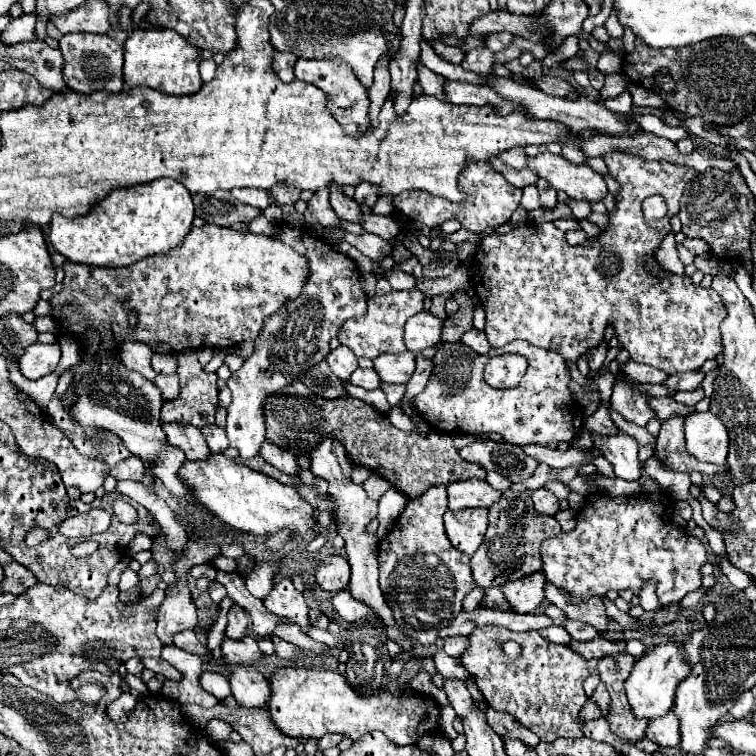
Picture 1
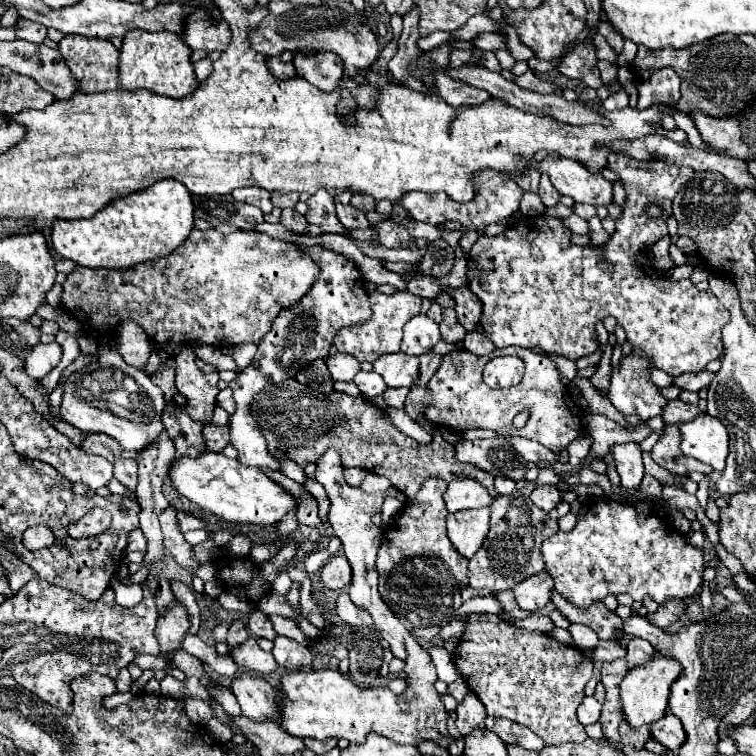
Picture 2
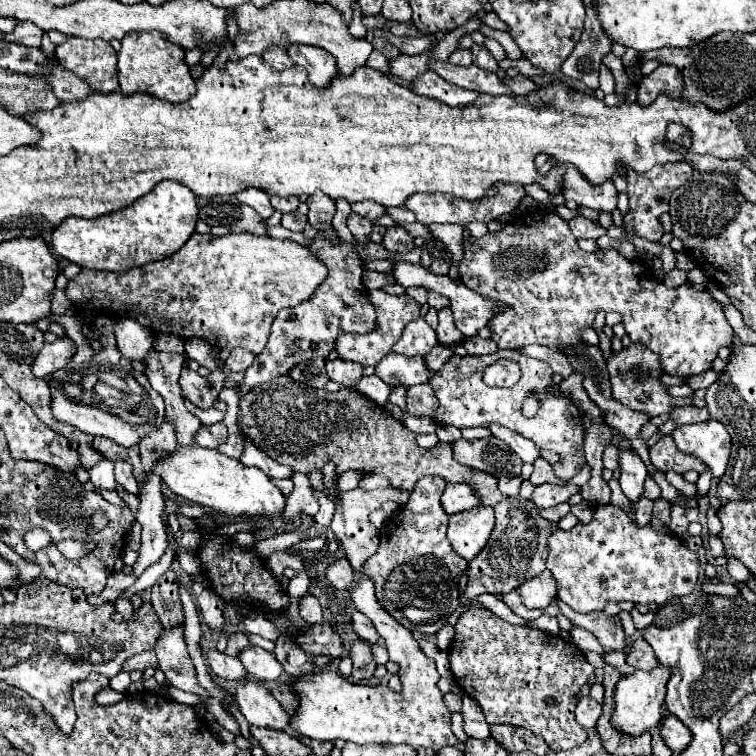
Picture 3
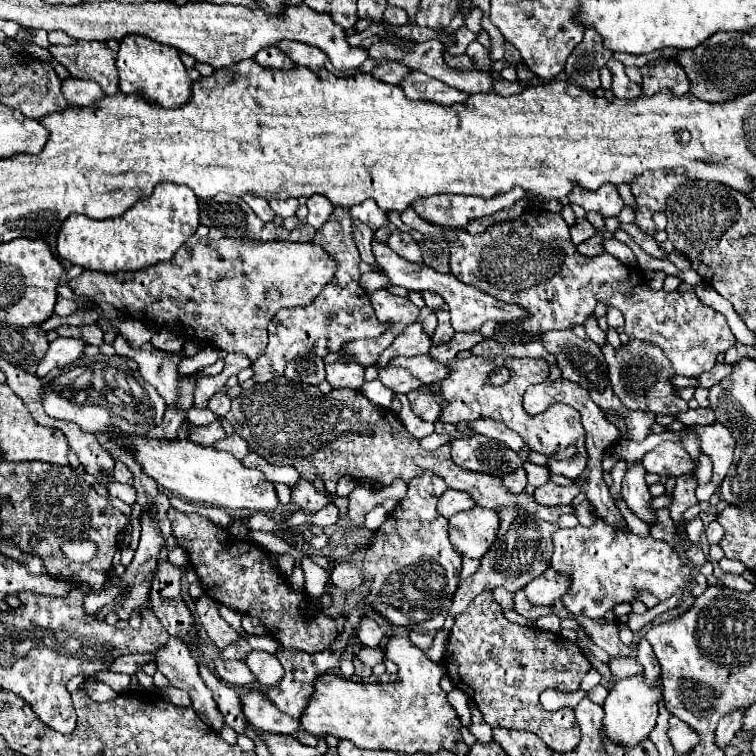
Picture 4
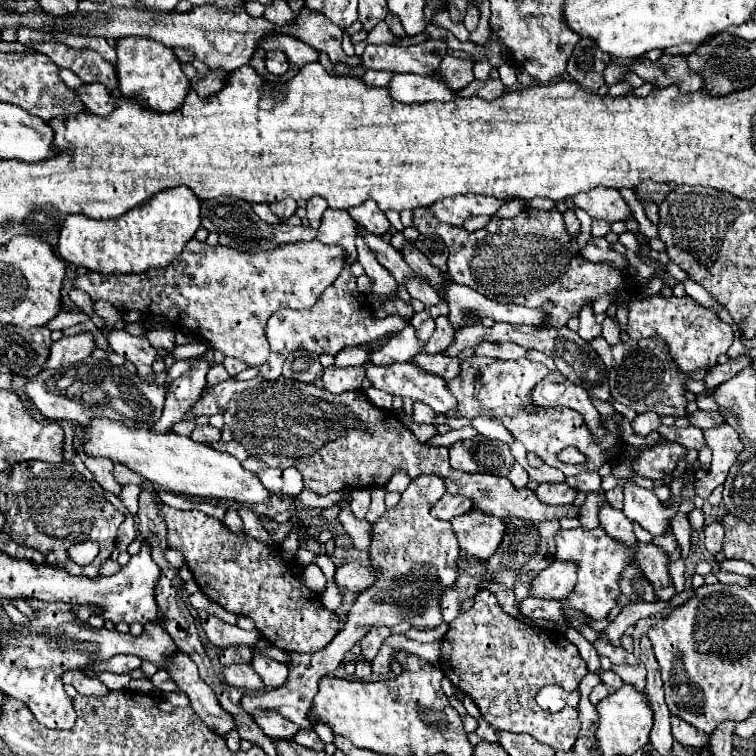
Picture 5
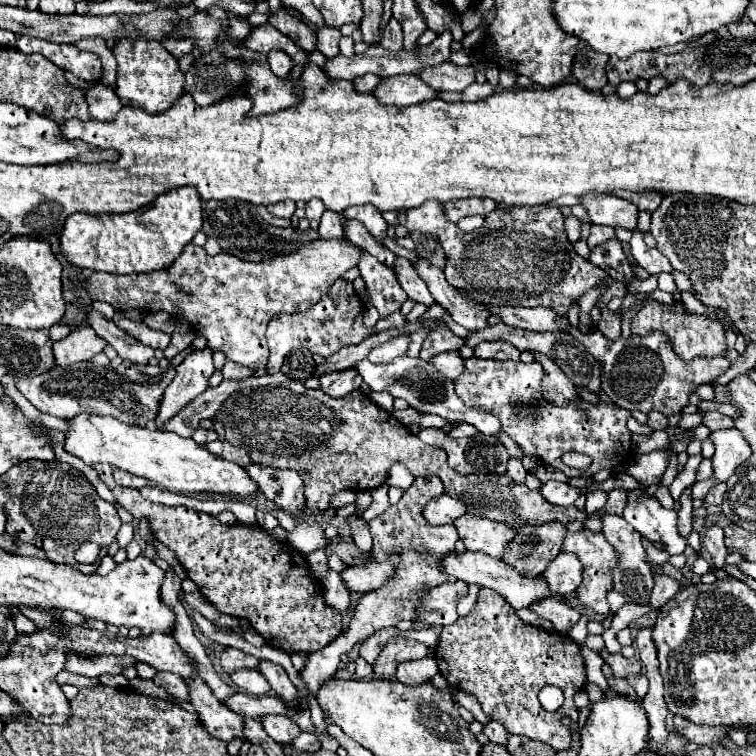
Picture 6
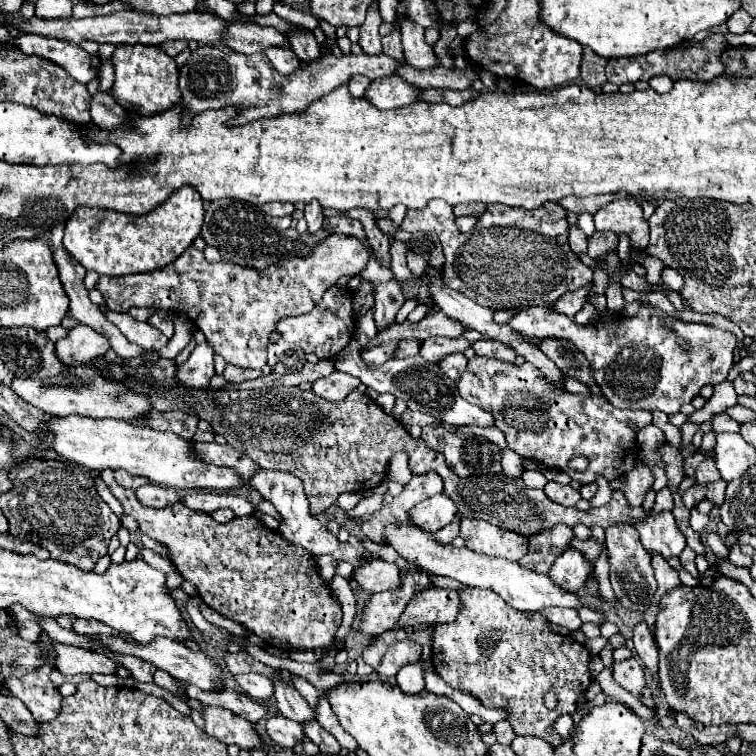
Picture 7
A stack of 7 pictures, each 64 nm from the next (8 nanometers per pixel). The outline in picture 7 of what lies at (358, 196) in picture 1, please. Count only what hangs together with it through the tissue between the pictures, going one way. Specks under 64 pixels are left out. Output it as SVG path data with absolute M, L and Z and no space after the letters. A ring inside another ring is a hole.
M350 210L346 212L350 218L354 220L360 220L362 226L364 226L364 232L366 232L366 238L370 242L370 246L374 248L374 258L376 262L380 262L384 268L390 268L390 240L388 236L376 226L376 220L372 216L372 212L368 210Z

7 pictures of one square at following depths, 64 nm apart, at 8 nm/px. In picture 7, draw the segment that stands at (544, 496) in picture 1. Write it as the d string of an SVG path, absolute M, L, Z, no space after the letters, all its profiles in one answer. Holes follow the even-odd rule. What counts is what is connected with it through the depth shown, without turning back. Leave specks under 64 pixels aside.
M548 482L544 492L548 494L548 498L552 498L554 502L564 504L564 506L576 506L576 502L582 498L578 490L574 490L572 486L558 484L558 482Z

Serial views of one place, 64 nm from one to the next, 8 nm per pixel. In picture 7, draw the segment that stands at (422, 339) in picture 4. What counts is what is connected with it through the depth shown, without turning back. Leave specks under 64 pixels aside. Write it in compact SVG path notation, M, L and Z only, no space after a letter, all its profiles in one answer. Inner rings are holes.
M392 340L392 342L384 342L384 344L378 344L374 348L366 348L362 352L362 358L364 362L368 362L368 366L380 366L384 364L388 358L392 358L392 352L396 348L398 340Z

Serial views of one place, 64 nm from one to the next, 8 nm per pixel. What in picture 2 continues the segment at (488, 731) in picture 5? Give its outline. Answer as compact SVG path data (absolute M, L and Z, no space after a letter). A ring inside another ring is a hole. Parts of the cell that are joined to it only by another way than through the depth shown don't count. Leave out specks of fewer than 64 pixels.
M472 692L466 695L462 706L456 708L456 713L456 726L464 736L474 732L474 728L480 730L484 726L484 720L487 717L484 705Z

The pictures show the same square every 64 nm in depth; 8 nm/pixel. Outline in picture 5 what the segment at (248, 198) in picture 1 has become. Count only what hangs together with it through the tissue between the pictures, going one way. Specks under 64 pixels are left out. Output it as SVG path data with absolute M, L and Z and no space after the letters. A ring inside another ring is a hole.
M252 204L252 208L254 208L254 212L256 212L264 222L268 222L268 224L280 224L280 222L282 222L278 216L274 216L274 214L270 212L268 204Z

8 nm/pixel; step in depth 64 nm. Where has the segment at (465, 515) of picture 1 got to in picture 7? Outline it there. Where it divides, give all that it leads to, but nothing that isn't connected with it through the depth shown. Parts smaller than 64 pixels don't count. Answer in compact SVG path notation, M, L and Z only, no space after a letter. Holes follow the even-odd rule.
M462 518L460 536L464 538L470 550L482 552L486 556L500 556L512 562L518 562L528 552L528 540L520 534L512 534L510 530L500 530L482 520Z

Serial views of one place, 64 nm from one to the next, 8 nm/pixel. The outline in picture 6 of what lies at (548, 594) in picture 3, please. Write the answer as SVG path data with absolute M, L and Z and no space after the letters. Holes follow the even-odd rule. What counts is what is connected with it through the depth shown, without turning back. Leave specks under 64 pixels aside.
M560 552L542 576L546 578L552 594L572 596L576 588L582 584L582 564L576 554Z

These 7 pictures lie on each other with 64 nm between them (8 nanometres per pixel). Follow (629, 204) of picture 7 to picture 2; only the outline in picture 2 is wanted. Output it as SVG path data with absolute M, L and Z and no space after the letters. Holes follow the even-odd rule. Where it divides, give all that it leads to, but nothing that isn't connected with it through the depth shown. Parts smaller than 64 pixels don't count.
M544 158L540 168L548 172L554 188L562 196L574 198L574 202L584 202L592 206L612 204L612 182L606 182L602 176L592 178L588 170L572 162L570 158Z

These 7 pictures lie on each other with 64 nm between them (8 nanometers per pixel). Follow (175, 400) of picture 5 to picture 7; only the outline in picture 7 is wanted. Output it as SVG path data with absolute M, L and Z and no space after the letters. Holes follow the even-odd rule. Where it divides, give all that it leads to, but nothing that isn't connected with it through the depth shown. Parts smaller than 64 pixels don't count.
M204 342L204 344L198 344L192 352L190 352L190 358L186 364L180 366L180 370L176 370L176 378L180 384L184 386L190 386L190 388L200 388L200 386L208 386L210 378L214 376L214 348Z

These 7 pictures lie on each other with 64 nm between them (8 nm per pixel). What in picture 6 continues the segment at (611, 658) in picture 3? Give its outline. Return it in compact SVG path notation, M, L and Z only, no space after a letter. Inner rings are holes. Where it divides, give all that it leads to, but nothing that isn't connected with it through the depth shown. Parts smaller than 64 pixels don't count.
M644 673L629 676L627 679L640 699L643 699L648 692L648 679Z

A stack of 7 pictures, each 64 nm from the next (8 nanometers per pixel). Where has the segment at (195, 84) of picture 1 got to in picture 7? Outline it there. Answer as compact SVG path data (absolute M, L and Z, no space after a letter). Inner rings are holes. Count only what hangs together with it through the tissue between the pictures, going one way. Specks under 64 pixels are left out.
M116 46L110 62L114 66L114 86L110 94L124 110L152 116L170 110L180 102L178 66L174 58L164 54L158 46Z

